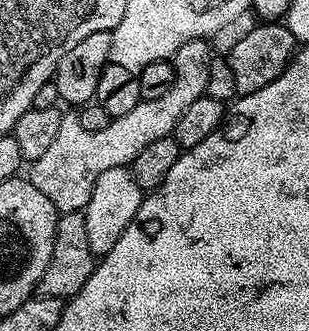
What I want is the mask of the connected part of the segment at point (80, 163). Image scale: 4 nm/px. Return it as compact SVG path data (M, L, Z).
M196 38L183 44L183 48L176 50L171 59L173 71L177 73L175 84L171 84L171 92L159 96L159 100L143 100L139 104L135 104L135 108L131 108L131 112L127 112L127 116L119 116L110 120L107 128L102 128L99 132L87 132L87 128L83 128L83 124L79 124L76 113L66 113L59 124L59 132L55 136L55 141L47 147L47 152L43 152L43 156L39 156L39 160L35 160L31 164L30 170L33 171L28 171L29 181L35 184L35 188L39 188L39 192L43 192L43 196L47 196L47 200L51 200L51 204L55 204L55 208L61 214L76 210L84 211L86 204L91 200L91 188L95 188L95 180L99 180L99 176L103 176L103 172L120 166L132 167L135 156L139 156L139 152L143 152L143 148L147 148L147 144L151 144L151 140L163 140L170 137L175 124L179 124L179 116L183 116L184 110L194 100L199 100L206 94L207 72L211 61L209 45L210 43L203 38Z

